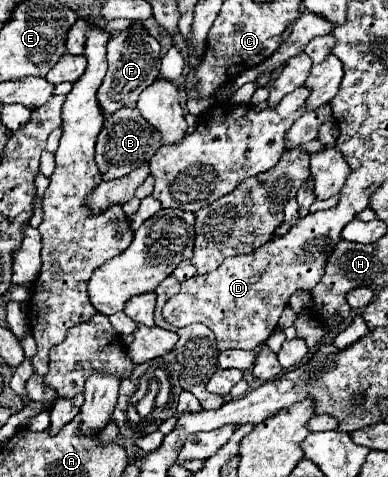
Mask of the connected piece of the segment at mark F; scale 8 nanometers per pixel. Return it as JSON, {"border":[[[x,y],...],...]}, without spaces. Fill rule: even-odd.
{"border":[[[141,22],[131,24],[131,28],[111,36],[107,44],[107,62],[109,70],[105,74],[105,80],[97,92],[97,100],[103,108],[103,114],[113,114],[123,106],[135,104],[137,96],[157,80],[159,76],[159,58],[161,58],[161,46],[159,42],[143,28]]]}

